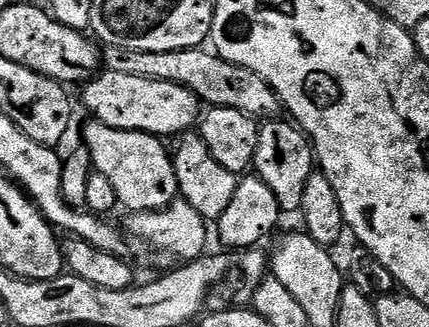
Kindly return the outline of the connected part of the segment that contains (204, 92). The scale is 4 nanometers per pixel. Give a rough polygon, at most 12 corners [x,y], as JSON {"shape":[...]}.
{"shape":[[106,46],[105,69],[180,84],[210,108],[283,113],[264,79],[199,48]]}

